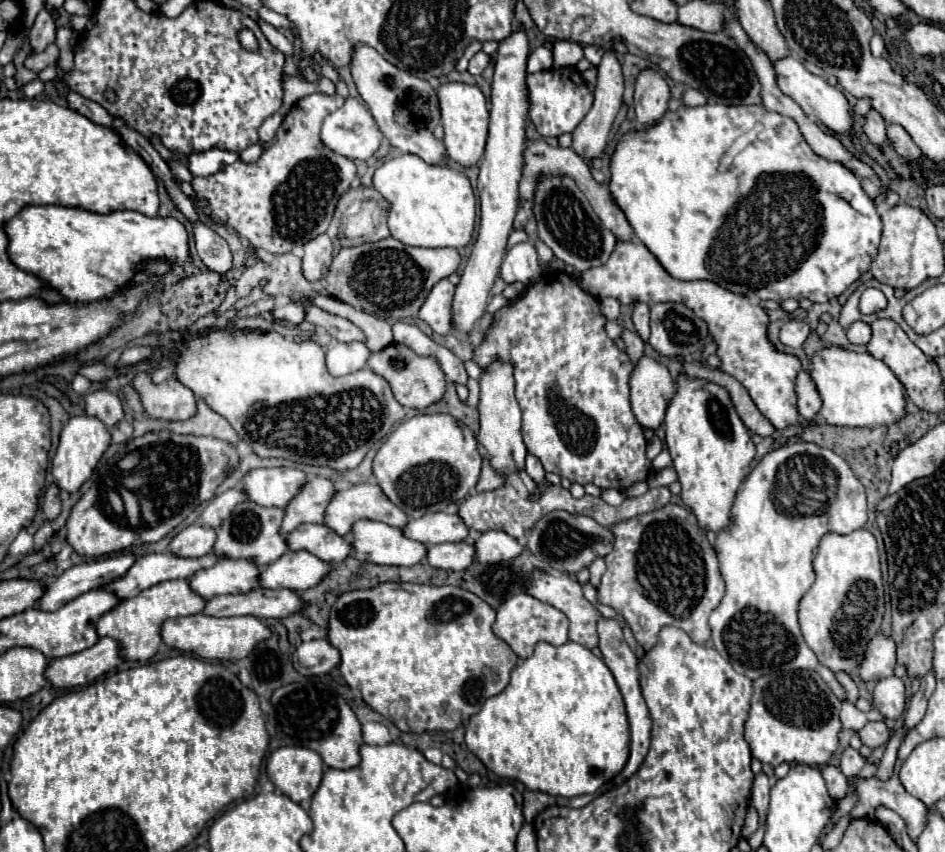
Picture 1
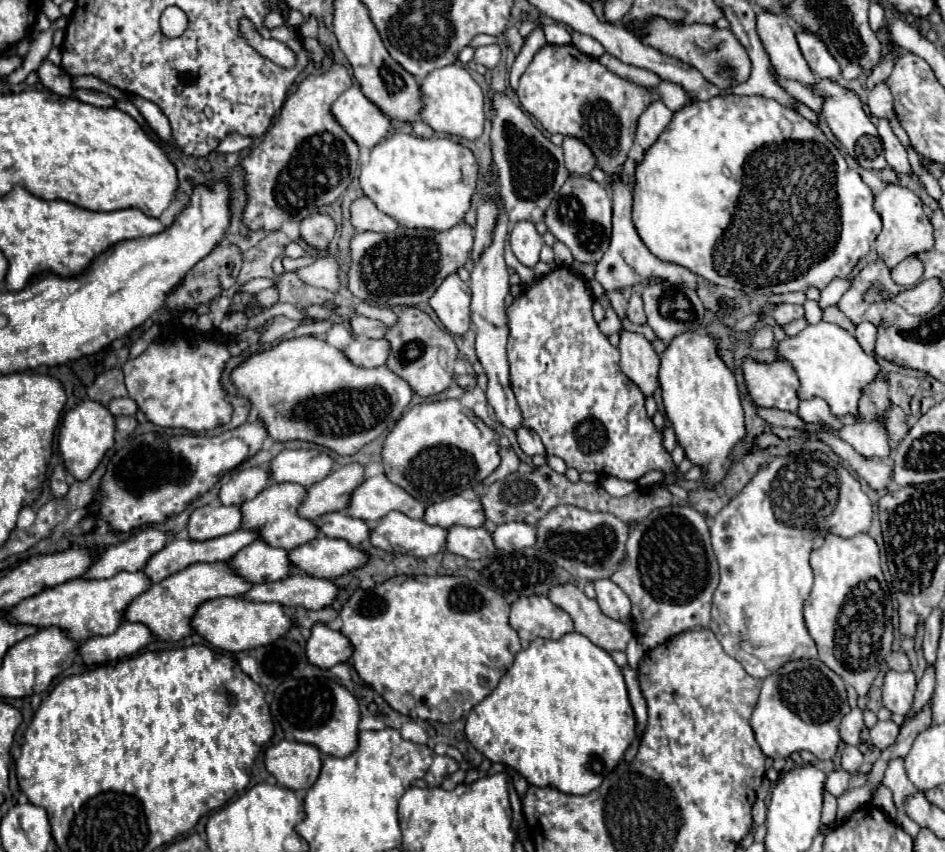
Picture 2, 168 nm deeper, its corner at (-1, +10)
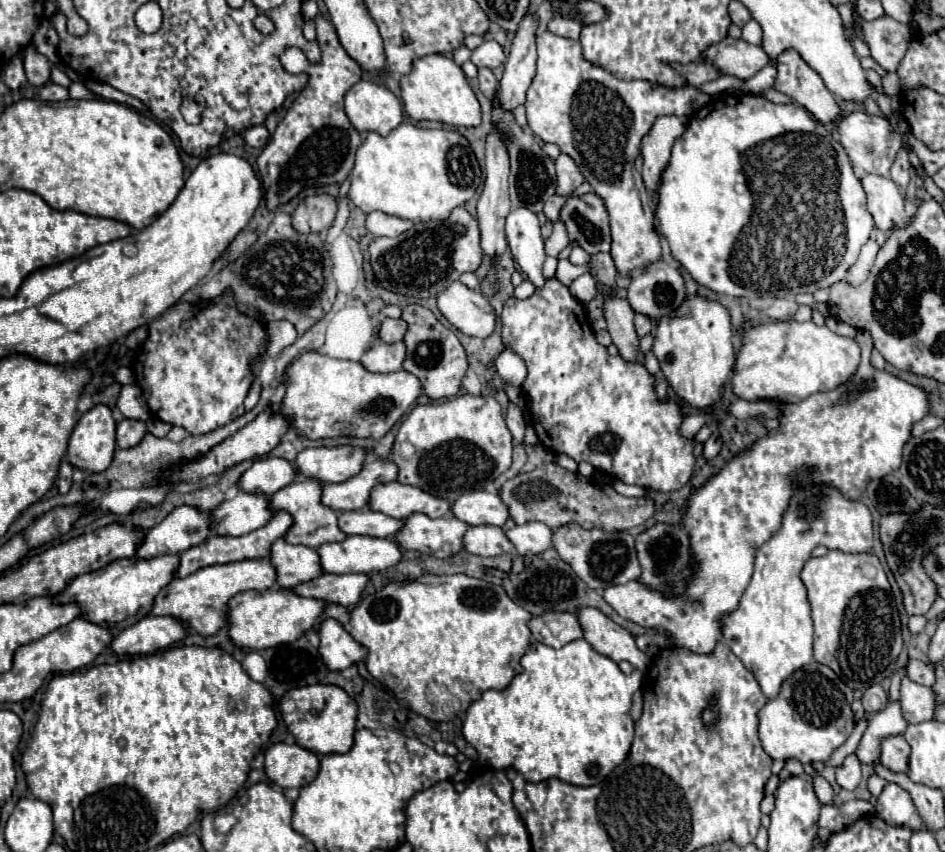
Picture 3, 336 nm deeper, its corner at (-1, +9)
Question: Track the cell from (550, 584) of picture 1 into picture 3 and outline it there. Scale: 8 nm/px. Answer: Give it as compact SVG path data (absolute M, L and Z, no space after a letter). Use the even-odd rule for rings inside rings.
M583 608L577 612L583 626L585 640L595 652L611 658L613 662L627 660L639 670L647 670L649 658L635 646L635 638L629 630L615 624L611 618L601 614L597 608Z

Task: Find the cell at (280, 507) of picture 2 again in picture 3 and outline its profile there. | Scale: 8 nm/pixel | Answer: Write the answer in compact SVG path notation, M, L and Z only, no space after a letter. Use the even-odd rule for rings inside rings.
M299 478L299 482L293 482L291 486L285 486L283 490L279 490L279 492L273 494L271 506L275 506L275 510L287 510L293 516L293 526L285 534L287 542L291 542L291 544L305 544L305 546L311 546L311 548L319 548L321 544L343 542L347 538L347 534L341 532L339 526L337 526L339 512L333 510L333 508L323 506L321 492L323 492L321 480L317 480L317 478Z

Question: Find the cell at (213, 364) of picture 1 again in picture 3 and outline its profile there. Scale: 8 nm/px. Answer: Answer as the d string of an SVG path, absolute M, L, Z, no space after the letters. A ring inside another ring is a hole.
M319 352L301 354L285 372L287 394L283 398L283 416L291 418L291 428L307 438L357 436L383 438L395 422L409 412L423 388L417 376L399 370L393 374L375 374L359 362L327 358Z

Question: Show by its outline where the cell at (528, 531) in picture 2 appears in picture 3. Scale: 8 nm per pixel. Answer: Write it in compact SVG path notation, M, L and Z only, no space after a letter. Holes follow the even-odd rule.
M527 522L523 526L513 526L505 534L513 542L517 554L523 556L543 554L545 550L551 548L553 538L553 530L543 522Z

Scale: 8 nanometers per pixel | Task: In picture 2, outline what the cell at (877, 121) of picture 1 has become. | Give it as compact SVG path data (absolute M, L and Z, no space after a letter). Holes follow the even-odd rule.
M879 119L877 121L877 131L879 131L879 137L883 141L883 149L885 149L885 157L887 157L889 167L893 167L897 173L909 173L911 165L907 161L907 151L901 145L901 141L897 139L897 135L893 133L889 121Z

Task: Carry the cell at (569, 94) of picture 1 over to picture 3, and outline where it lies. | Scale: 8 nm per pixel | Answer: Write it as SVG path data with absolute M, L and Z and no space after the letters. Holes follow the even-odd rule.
M545 32L545 34L539 34L539 36L537 36L537 54L539 54L539 58L537 58L537 76L535 76L535 82L531 84L531 88L527 90L527 104L525 104L529 128L531 128L533 134L539 136L543 142L553 142L553 144L557 144L557 146L561 148L561 154L567 154L567 156L573 158L573 162L577 164L579 172L585 176L585 180L591 184L593 192L603 200L603 204L605 204L605 208L607 208L609 222L611 222L611 236L613 236L611 256L613 256L613 260L615 260L615 266L617 266L619 274L623 274L623 276L625 276L625 274L635 274L635 272L643 270L643 266L647 266L647 264L651 264L651 262L655 262L655 260L661 258L661 244L659 244L659 236L657 236L657 232L655 232L655 218L653 218L655 208L651 206L651 198L641 198L641 196L639 196L639 190L637 190L637 186L635 186L635 168L633 168L633 162L635 162L635 158L639 156L641 138L649 134L653 122L655 122L659 116L679 116L679 118L691 116L695 110L699 110L699 108L703 108L705 104L709 104L709 102L711 102L711 96L705 94L705 92L701 92L697 86L687 86L687 88L683 88L683 90L667 90L665 86L661 88L661 86L651 84L651 82L647 82L647 80L631 80L631 82L619 80L619 78L615 78L613 74L605 72L601 66L595 66L595 64L583 60L583 56L581 56L581 46L579 46L577 40L567 40L567 38L561 38L561 36L551 34L551 32Z

